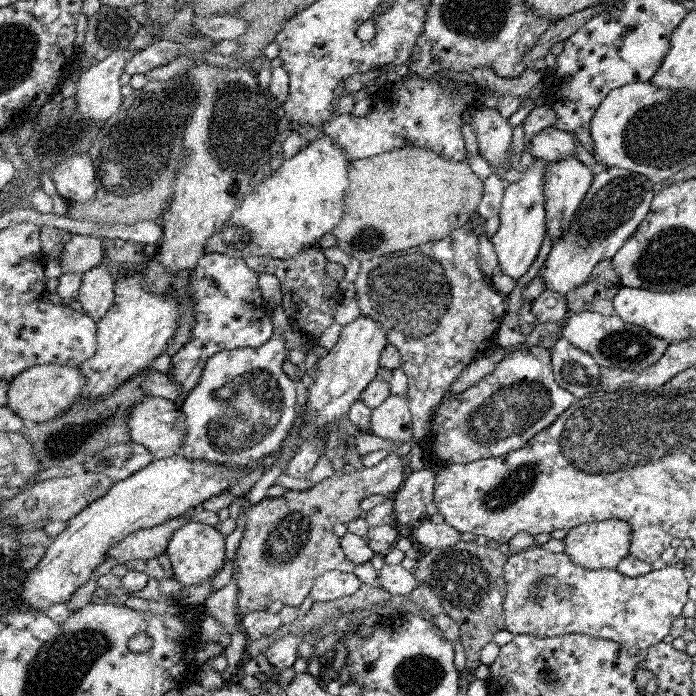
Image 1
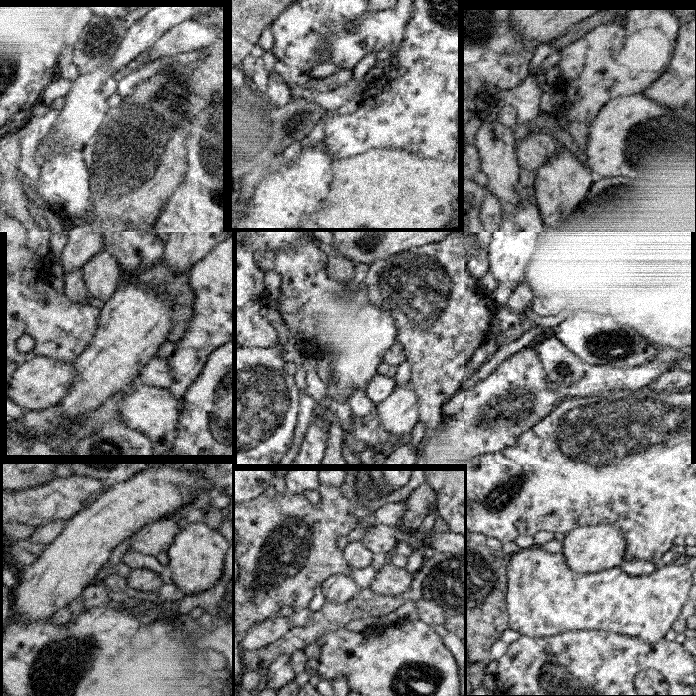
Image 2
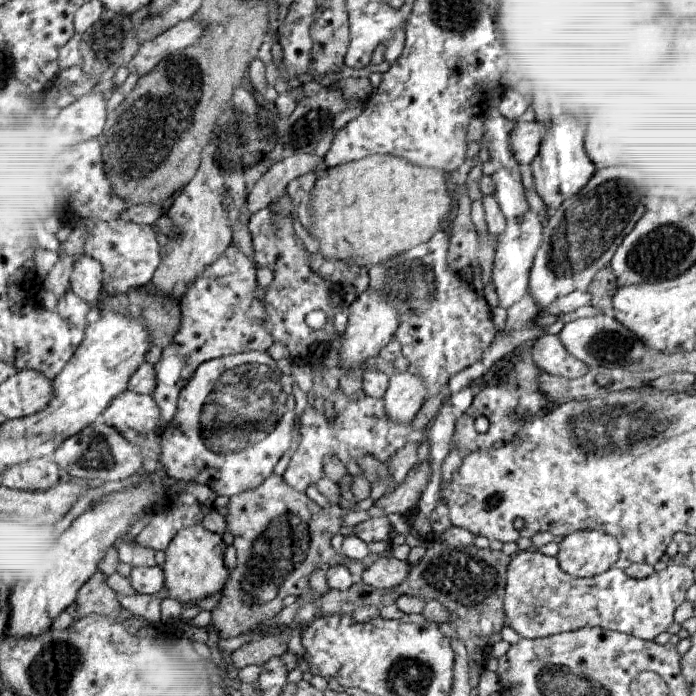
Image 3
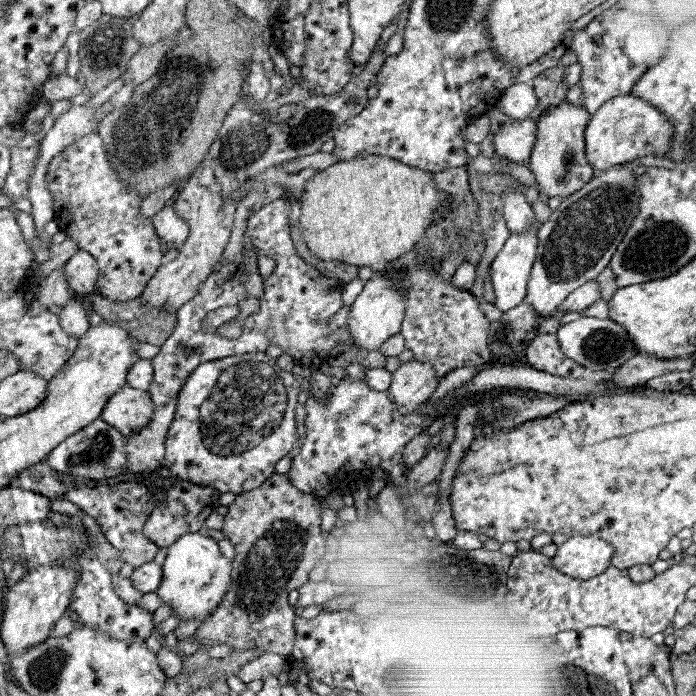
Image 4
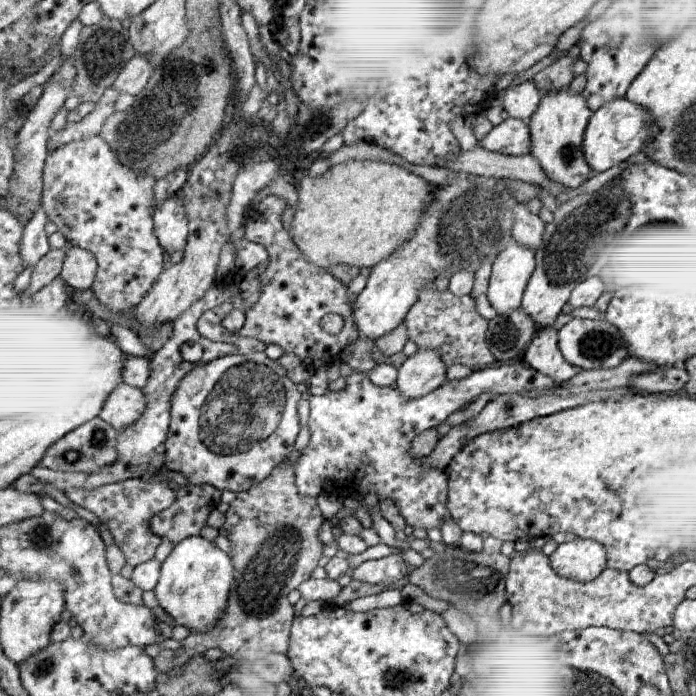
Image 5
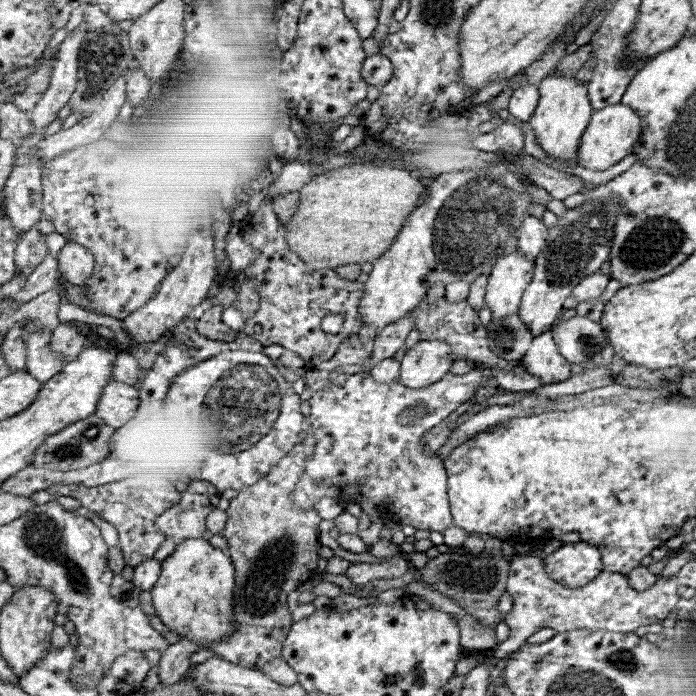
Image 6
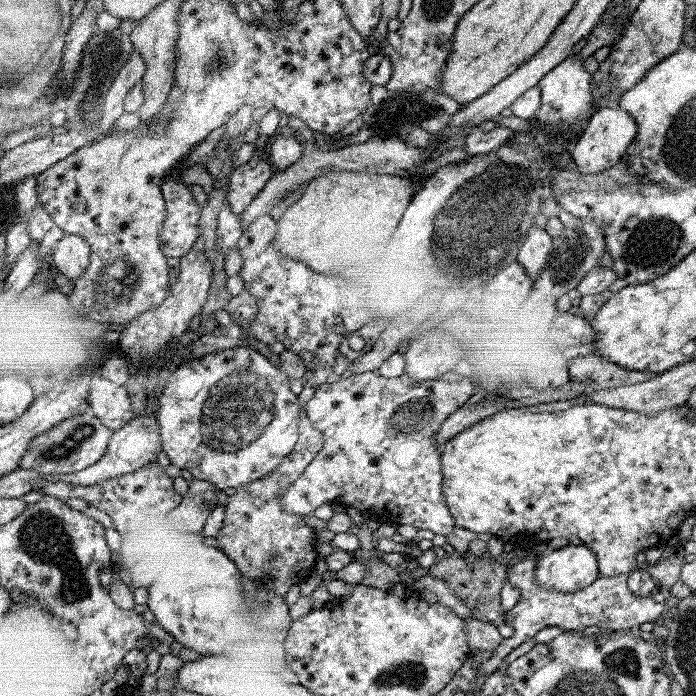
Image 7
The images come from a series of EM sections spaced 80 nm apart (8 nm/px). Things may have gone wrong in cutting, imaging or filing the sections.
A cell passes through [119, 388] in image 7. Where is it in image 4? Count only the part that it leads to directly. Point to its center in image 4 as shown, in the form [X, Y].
[129, 410]

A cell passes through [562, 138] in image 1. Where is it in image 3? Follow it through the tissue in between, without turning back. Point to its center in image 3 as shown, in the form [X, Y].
[527, 138]

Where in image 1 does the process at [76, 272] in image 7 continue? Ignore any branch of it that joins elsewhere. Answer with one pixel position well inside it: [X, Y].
[98, 291]

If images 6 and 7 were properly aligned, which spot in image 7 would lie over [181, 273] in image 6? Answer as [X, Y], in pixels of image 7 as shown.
[181, 273]

